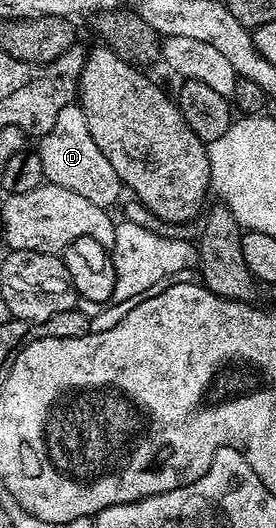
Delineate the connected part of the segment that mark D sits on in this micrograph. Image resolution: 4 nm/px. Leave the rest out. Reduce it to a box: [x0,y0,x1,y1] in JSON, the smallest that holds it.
[36,103,124,207]

